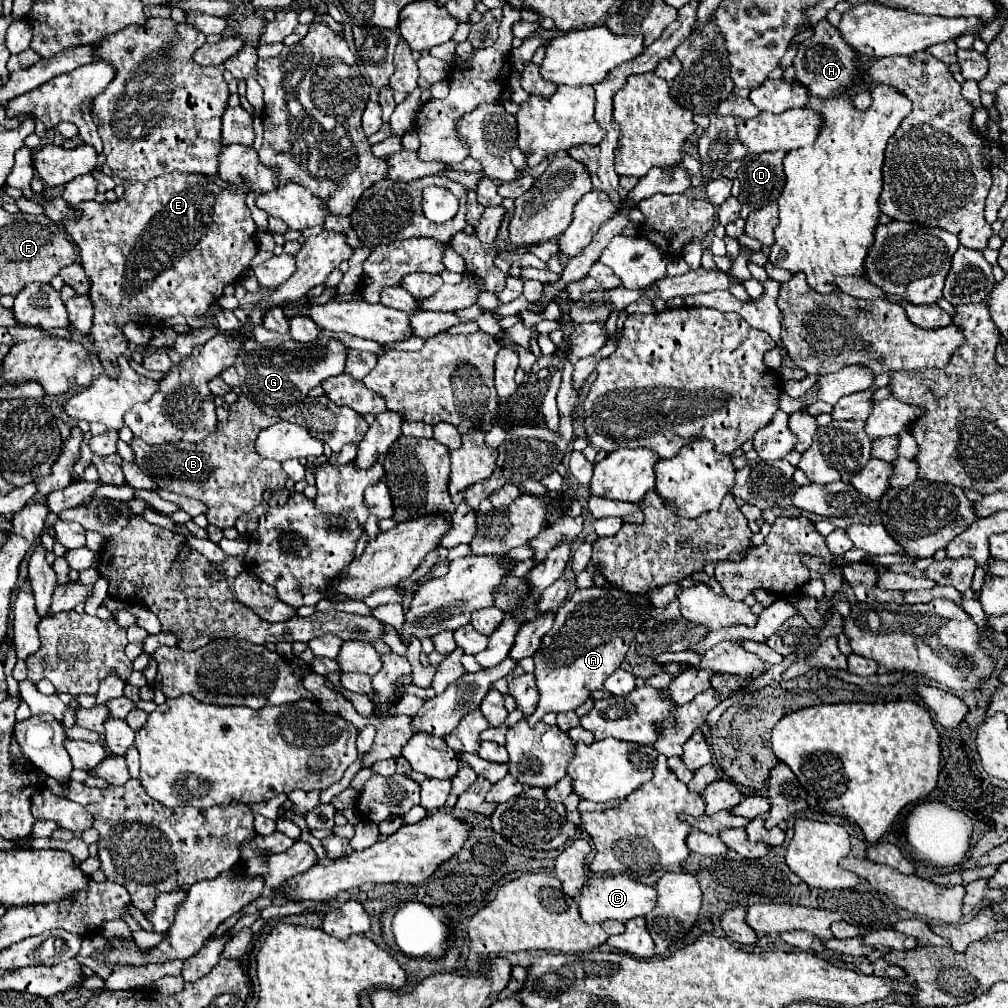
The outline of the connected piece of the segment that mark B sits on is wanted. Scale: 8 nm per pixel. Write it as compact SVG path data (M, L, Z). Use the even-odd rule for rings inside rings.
M239 394L237 402L229 404L229 418L217 424L217 430L199 444L175 442L149 446L143 440L133 438L131 448L135 452L135 462L143 472L147 472L163 490L185 494L187 498L201 500L207 510L209 524L221 530L235 526L235 520L253 510L263 502L265 490L283 490L287 474L279 462L261 458L255 450L255 438L263 428L281 422L281 418L267 416L259 410L245 394Z

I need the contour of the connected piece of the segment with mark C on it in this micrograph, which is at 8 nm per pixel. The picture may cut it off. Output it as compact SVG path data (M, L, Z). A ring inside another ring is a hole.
M613 876L613 878L589 878L579 894L579 914L587 924L601 924L605 920L619 920L627 922L629 918L645 916L653 910L657 902L657 892L651 886L639 884L627 876Z

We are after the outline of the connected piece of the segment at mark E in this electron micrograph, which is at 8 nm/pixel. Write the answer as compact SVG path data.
M173 172L153 178L147 184L131 186L131 190L125 190L125 196L115 202L97 204L91 200L81 202L81 206L73 206L81 218L65 222L63 230L79 248L81 264L91 282L89 296L95 306L95 316L89 334L97 348L103 372L109 374L109 378L117 378L117 358L129 346L127 336L123 336L123 332L115 332L115 324L125 326L127 320L131 320L155 326L155 320L163 322L173 316L183 316L191 328L217 326L215 320L197 322L195 318L205 314L209 306L223 296L223 288L227 284L235 284L239 280L257 254L257 226L245 204L247 190L247 184L229 184L227 188L221 188L209 176Z

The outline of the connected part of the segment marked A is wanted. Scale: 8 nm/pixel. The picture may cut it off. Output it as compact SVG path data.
M585 588L575 590L569 600L565 600L563 606L557 608L557 618L553 628L543 636L539 650L535 656L535 678L540 695L537 712L527 716L530 726L534 726L547 712L569 712L583 706L587 700L591 700L591 692L603 688L605 680L623 664L623 658L633 642L633 632L643 628L645 620L649 618L653 604L647 596L641 594L629 594L621 592L617 588Z

